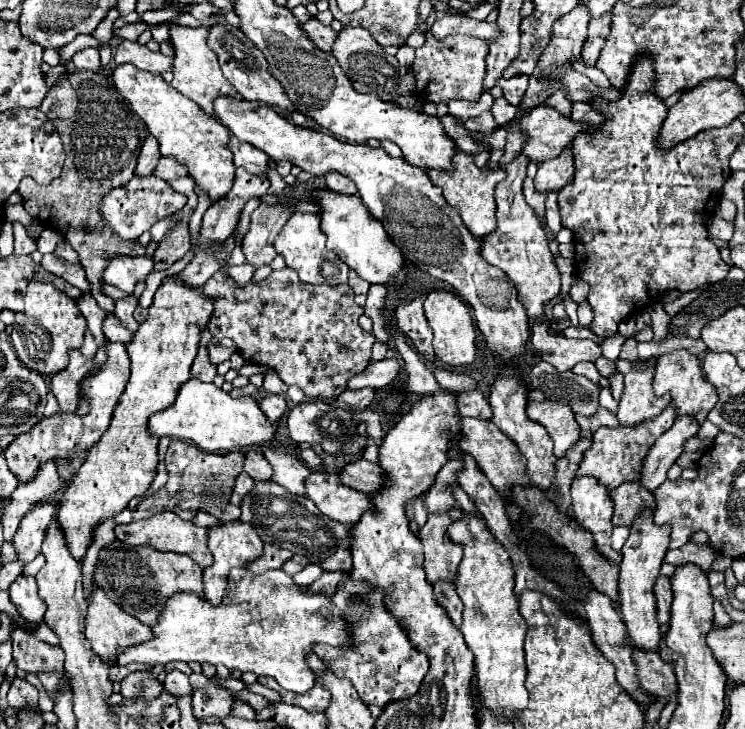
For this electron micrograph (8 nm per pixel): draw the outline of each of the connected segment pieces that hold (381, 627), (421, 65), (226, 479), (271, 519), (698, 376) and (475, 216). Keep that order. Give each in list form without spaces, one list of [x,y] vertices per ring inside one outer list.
[[[349,576],[347,584],[339,588],[339,594],[335,594],[331,602],[337,608],[341,608],[343,616],[347,616],[347,622],[353,624],[351,626],[353,646],[347,648],[329,646],[329,658],[325,658],[327,646],[315,646],[315,654],[337,678],[351,680],[363,704],[367,706],[375,704],[379,708],[385,708],[395,700],[411,698],[419,690],[429,670],[429,660],[415,648],[411,648],[407,632],[403,632],[403,628],[395,624],[395,618],[391,618],[391,614],[385,612],[381,590],[373,590],[367,584],[359,584]]]
[[[425,32],[425,44],[415,50],[415,60],[411,70],[417,78],[417,96],[425,102],[449,102],[453,98],[475,102],[483,92],[483,72],[485,56],[489,54],[491,40],[453,34],[445,38],[435,38],[433,32]]]
[[[173,440],[165,456],[165,468],[169,474],[167,484],[159,488],[153,496],[141,500],[137,508],[133,508],[133,518],[149,518],[161,510],[171,510],[183,520],[193,520],[197,512],[207,512],[211,504],[223,508],[231,498],[235,478],[243,472],[243,460],[245,452],[227,452],[227,456],[211,456],[195,444]]]
[[[275,482],[255,484],[255,492],[251,492],[251,496],[247,496],[247,500],[241,504],[241,520],[259,526],[255,530],[265,544],[275,544],[279,548],[291,550],[293,554],[301,554],[323,570],[349,572],[353,568],[351,526],[345,530],[345,524],[323,516],[307,496],[291,496],[291,492]]]
[[[675,350],[675,352],[659,356],[657,366],[655,366],[653,390],[657,396],[663,396],[669,392],[671,400],[677,406],[677,414],[679,416],[691,416],[691,414],[699,416],[699,422],[703,422],[707,418],[707,412],[717,402],[717,392],[715,392],[715,388],[711,388],[711,384],[703,376],[703,370],[701,370],[697,356],[689,354],[687,350]]]
[[[459,152],[459,156],[455,156],[455,172],[427,172],[431,182],[439,188],[443,188],[443,196],[447,200],[449,206],[457,208],[465,226],[469,228],[469,232],[483,240],[485,236],[489,236],[491,232],[495,232],[497,222],[495,222],[495,198],[493,198],[493,190],[495,184],[499,180],[503,180],[505,172],[503,170],[491,170],[491,168],[477,168],[473,162],[473,156]]]

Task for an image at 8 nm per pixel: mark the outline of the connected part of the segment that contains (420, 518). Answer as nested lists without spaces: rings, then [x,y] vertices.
[[[421,496],[415,498],[415,502],[413,502],[413,518],[417,520],[419,526],[423,526],[425,520],[427,520],[427,510],[425,510],[425,506],[423,506],[423,498],[421,498]]]

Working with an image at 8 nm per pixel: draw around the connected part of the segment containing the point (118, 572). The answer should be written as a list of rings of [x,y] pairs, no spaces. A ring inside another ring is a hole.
[[[111,546],[101,552],[95,576],[105,594],[115,600],[119,608],[129,612],[131,616],[137,616],[137,620],[145,626],[155,626],[159,622],[161,608],[175,592],[195,592],[199,598],[205,598],[201,582],[203,570],[193,564],[189,556],[179,556],[173,552],[155,552],[153,548],[123,550]]]

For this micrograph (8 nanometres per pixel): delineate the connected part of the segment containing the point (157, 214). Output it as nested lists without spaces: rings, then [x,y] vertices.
[[[133,176],[125,186],[113,188],[99,204],[99,214],[105,218],[107,226],[119,234],[123,240],[137,240],[155,222],[173,216],[187,204],[187,196],[177,194],[165,180],[157,176]]]

